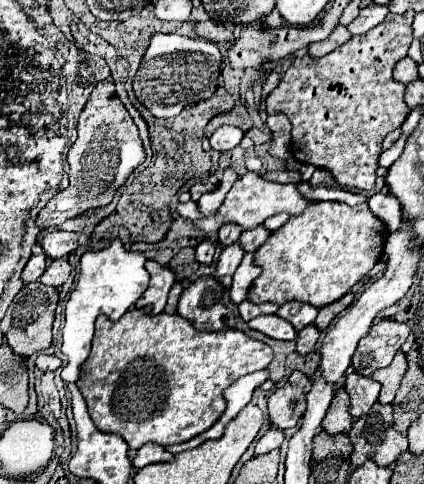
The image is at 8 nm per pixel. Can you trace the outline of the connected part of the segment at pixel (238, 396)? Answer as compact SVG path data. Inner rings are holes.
M262 369L262 371L254 371L254 373L246 375L246 377L240 377L240 379L234 383L234 387L230 387L230 389L226 391L226 403L228 403L228 407L226 407L226 411L222 413L222 417L218 419L218 423L214 423L214 425L212 425L208 431L204 431L202 435L190 439L190 441L186 441L186 443L166 447L166 449L170 449L170 453L182 453L182 451L186 451L186 449L194 449L194 447L202 445L202 443L208 441L208 439L218 439L218 437L224 433L226 425L242 411L242 407L246 407L246 405L250 403L252 393L268 379L268 375L270 375L268 369Z

